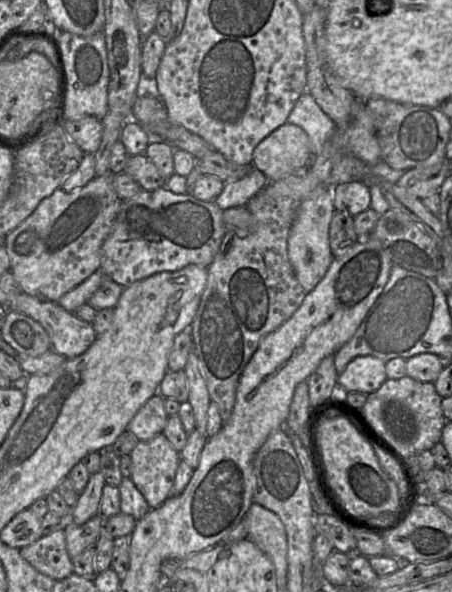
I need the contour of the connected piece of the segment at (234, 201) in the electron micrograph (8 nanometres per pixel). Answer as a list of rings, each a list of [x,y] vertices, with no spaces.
[[[251,165],[244,177],[224,183],[222,192],[214,200],[222,210],[245,206],[253,196],[266,187],[269,180],[260,170]]]

